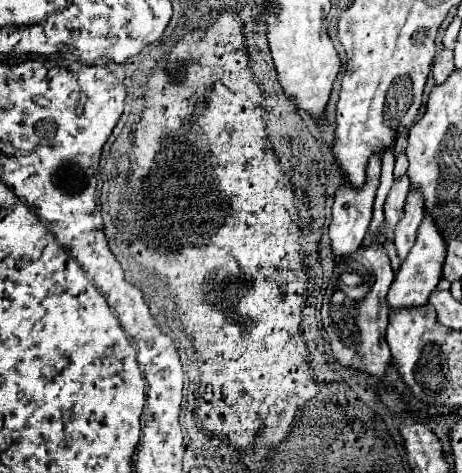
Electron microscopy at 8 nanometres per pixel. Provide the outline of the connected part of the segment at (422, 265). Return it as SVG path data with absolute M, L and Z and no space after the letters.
M426 212L424 220L416 232L416 242L410 248L406 260L402 262L402 266L390 286L388 304L392 308L412 308L412 306L428 304L430 292L438 286L438 280L442 278L444 256L446 256L446 240L444 240L444 236L440 236L440 230L436 230L432 216L428 216L428 212Z

